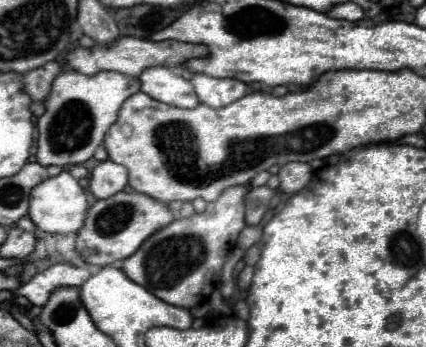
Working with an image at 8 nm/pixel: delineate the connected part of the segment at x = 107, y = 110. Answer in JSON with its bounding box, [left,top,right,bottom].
[36,72,140,166]

